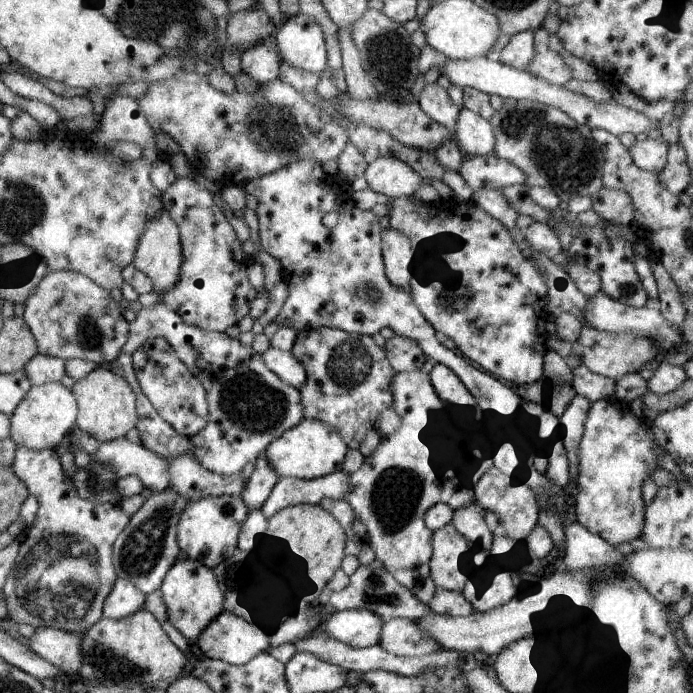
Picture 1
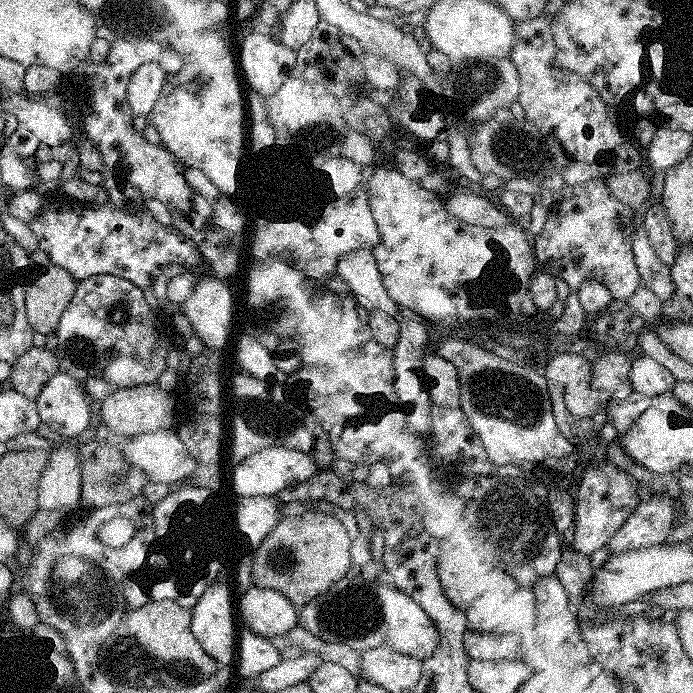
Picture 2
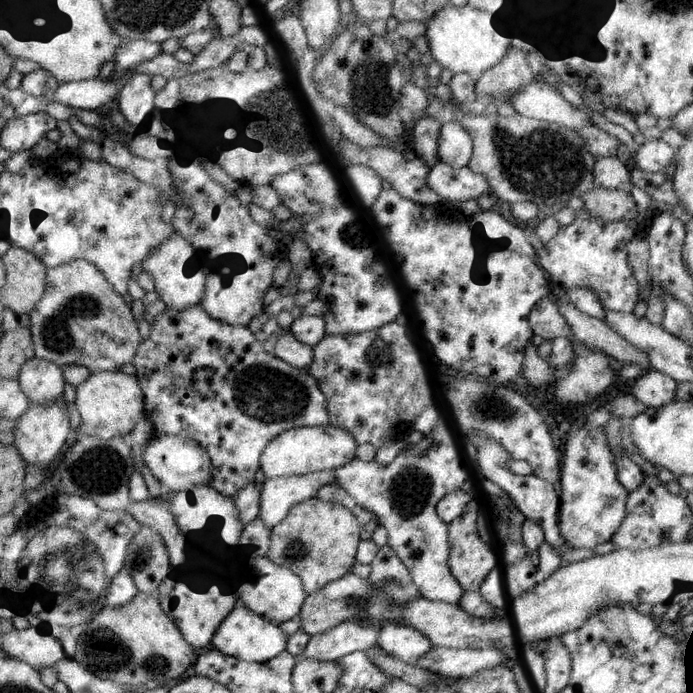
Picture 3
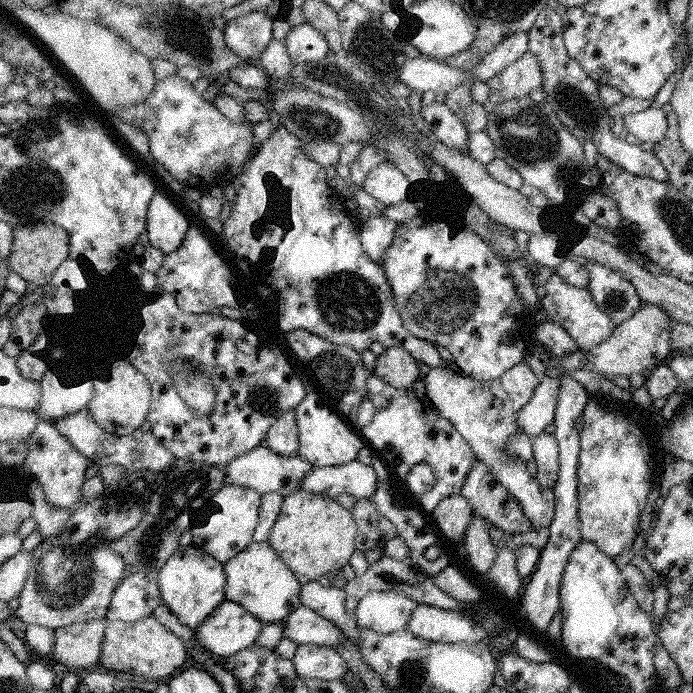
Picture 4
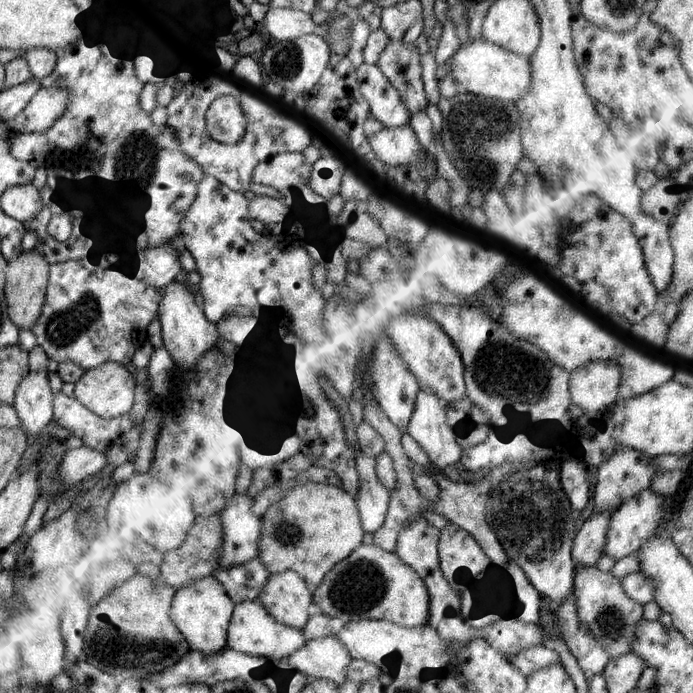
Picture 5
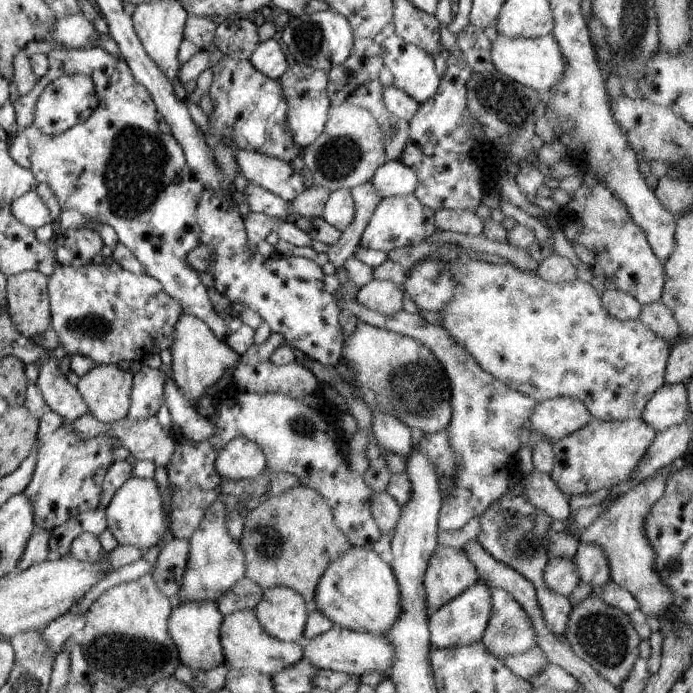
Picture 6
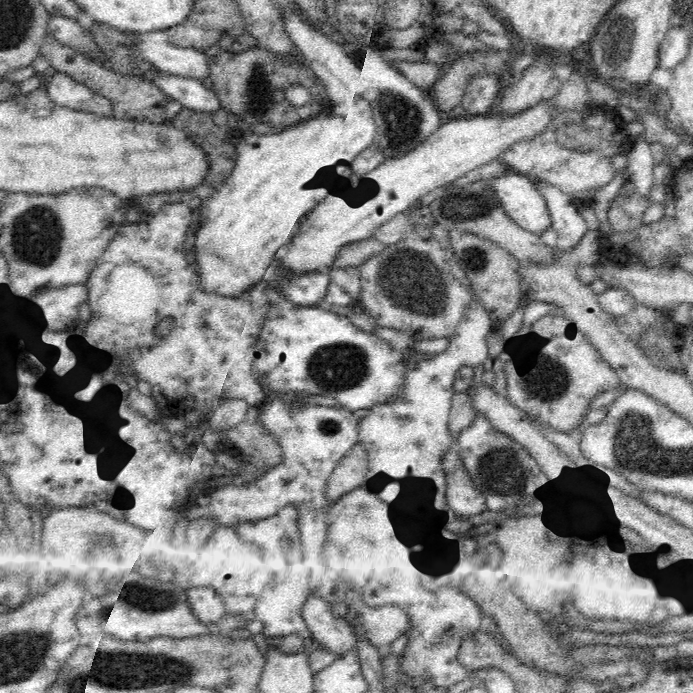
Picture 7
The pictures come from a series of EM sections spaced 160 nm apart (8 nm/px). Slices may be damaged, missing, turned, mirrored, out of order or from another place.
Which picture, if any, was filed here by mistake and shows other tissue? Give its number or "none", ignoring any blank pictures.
7

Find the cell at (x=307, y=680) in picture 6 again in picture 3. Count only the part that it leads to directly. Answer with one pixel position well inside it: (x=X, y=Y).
(x=359, y=672)

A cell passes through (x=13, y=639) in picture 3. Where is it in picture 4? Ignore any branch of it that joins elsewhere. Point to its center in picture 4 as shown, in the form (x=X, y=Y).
(x=79, y=646)

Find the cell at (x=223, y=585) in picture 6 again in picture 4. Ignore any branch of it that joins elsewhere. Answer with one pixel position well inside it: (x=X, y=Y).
(x=356, y=479)

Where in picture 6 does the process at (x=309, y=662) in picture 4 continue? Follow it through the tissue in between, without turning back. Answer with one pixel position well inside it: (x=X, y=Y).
(x=253, y=688)

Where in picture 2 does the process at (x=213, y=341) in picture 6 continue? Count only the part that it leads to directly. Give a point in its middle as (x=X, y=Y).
(x=215, y=317)

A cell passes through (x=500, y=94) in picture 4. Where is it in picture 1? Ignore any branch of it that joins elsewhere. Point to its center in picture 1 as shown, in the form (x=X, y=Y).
(x=546, y=65)

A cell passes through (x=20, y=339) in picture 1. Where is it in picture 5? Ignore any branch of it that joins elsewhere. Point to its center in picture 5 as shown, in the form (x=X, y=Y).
(x=5, y=369)

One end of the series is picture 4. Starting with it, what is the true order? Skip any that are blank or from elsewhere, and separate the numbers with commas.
4, 1, 3, 2, 5, 6

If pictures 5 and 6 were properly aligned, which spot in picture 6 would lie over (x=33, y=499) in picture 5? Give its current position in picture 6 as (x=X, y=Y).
(x=36, y=498)

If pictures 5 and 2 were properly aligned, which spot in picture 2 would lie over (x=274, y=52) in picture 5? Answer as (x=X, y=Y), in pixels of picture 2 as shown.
(x=260, y=19)

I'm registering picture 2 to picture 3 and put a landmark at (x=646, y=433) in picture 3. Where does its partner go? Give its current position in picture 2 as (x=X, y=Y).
(x=662, y=427)

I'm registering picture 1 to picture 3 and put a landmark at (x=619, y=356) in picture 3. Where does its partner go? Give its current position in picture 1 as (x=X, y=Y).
(x=633, y=350)

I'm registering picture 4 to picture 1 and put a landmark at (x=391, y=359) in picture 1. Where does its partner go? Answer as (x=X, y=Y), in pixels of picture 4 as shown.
(x=382, y=367)

